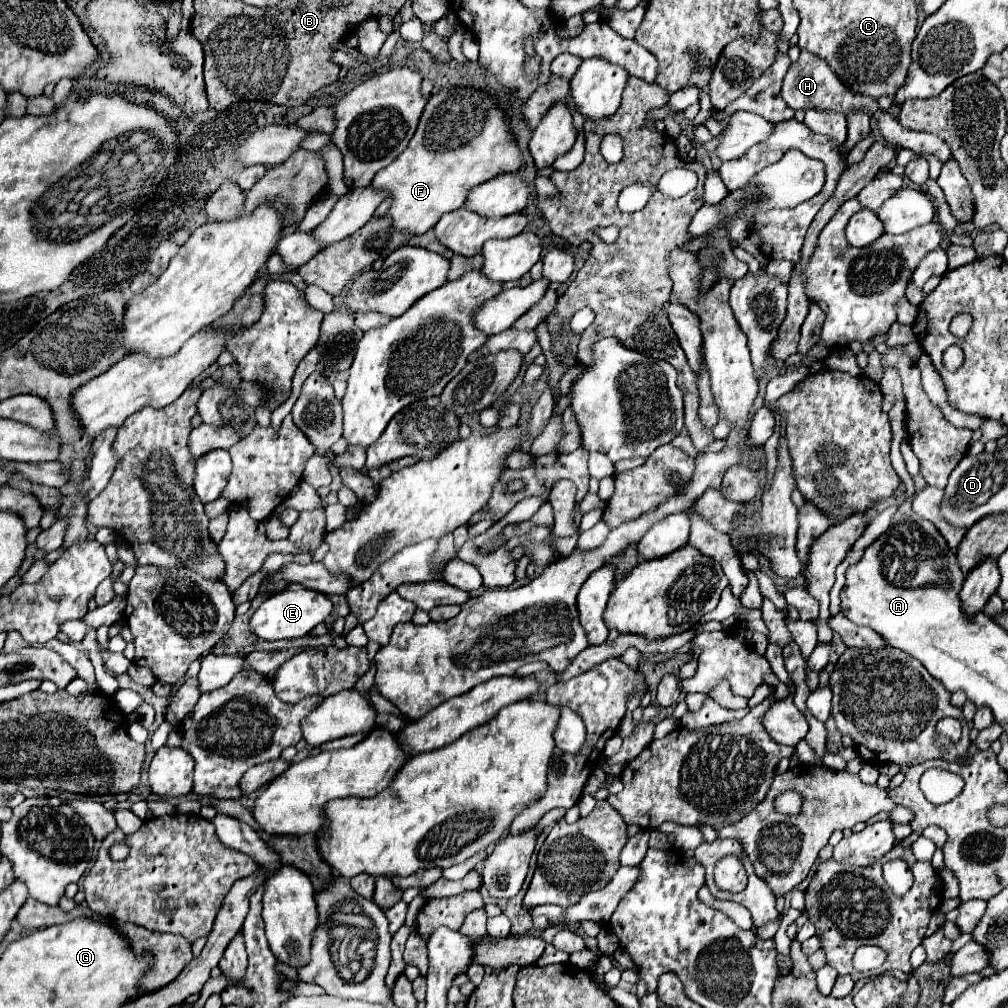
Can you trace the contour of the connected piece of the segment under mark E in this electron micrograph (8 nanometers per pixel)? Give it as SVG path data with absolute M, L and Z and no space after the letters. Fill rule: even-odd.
M298 583L288 585L286 589L274 593L270 599L266 599L252 615L250 631L266 641L276 639L290 639L290 637L304 637L308 635L318 623L322 623L332 613L332 601L328 595L320 591L312 591L306 587L300 587Z

